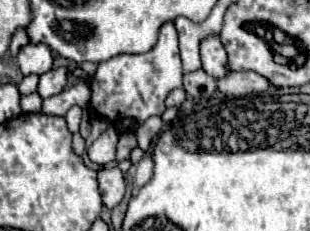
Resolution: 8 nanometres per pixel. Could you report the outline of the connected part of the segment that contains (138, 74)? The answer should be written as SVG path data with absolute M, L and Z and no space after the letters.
M165 23L159 31L157 45L141 55L117 55L109 61L103 61L97 65L97 71L93 75L85 73L81 67L71 71L73 77L83 79L91 87L91 101L89 107L97 117L103 117L109 121L109 127L93 141L87 155L93 163L105 165L115 159L115 147L119 141L119 129L117 123L123 119L133 119L135 123L145 123L153 115L163 115L165 99L167 95L181 87L181 59L179 59L179 47L177 47L177 31L173 23Z

